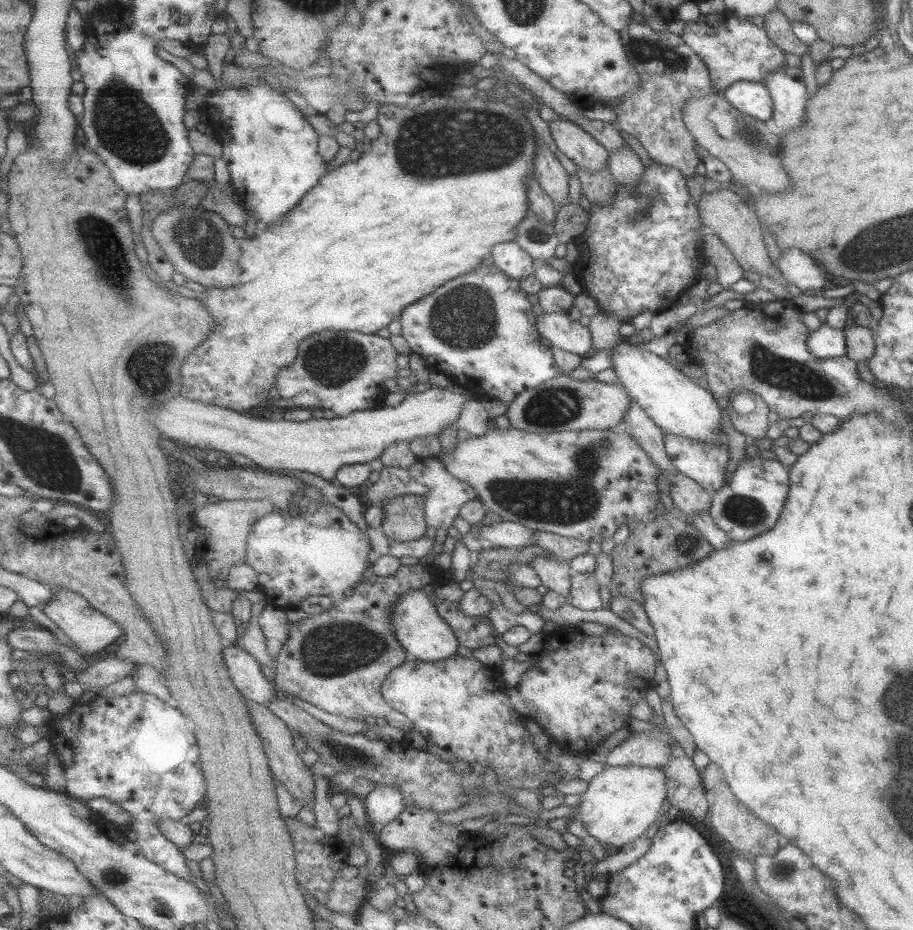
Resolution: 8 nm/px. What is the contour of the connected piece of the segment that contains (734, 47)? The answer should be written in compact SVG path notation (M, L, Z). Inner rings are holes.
M723 10L720 13L700 15L693 22L686 22L680 38L704 62L711 86L717 91L739 81L763 84L767 74L786 67L783 52L771 43L763 27L757 27L735 14L725 16Z

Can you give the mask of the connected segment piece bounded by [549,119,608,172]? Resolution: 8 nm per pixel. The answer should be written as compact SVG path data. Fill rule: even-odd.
M557 119L549 122L549 128L557 148L579 167L595 172L607 165L608 150L578 124Z

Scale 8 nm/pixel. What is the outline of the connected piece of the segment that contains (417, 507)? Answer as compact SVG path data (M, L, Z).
M407 493L381 502L385 515L382 528L386 536L397 542L411 542L425 537L426 498L424 495Z

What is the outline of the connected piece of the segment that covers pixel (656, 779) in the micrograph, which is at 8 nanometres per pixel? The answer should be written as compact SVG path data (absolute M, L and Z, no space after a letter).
M637 765L609 766L588 782L585 794L577 806L577 818L585 830L602 846L619 848L626 842L641 836L649 828L666 799L666 774L662 769Z

